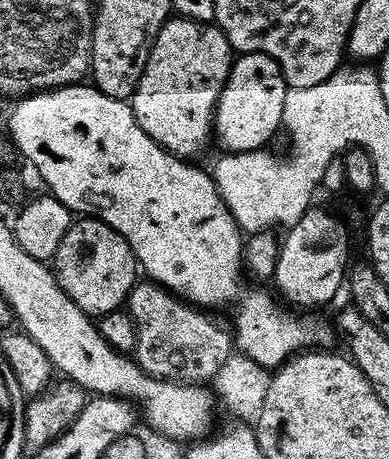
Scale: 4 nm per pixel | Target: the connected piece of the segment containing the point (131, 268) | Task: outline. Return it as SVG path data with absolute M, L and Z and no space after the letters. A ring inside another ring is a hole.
M79 217L71 221L60 248L52 259L54 279L84 313L101 316L127 305L132 288L140 281L140 267L128 240L98 218Z

